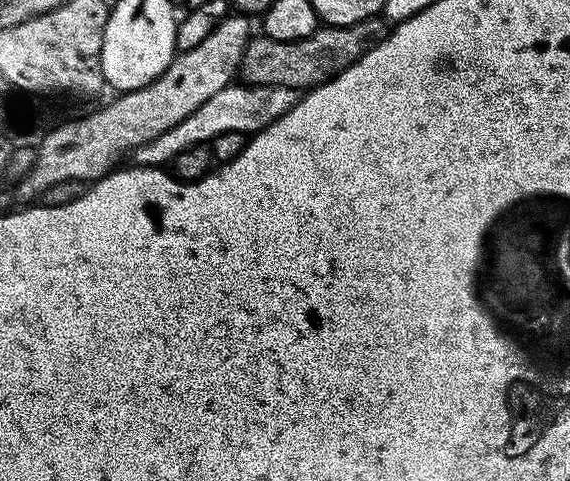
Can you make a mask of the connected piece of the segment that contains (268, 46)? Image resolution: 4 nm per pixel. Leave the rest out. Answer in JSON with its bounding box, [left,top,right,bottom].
[240,16,387,91]

